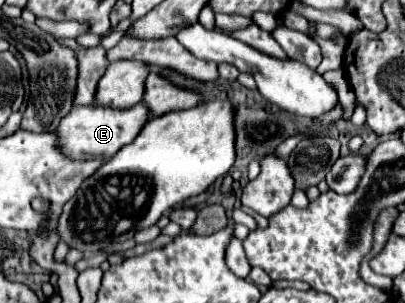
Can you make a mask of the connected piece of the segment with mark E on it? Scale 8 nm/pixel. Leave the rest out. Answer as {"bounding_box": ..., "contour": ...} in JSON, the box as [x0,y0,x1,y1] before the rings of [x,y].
{"bounding_box":[58,103,152,159],"contour":[[[144,103],[132,105],[130,109],[112,109],[112,107],[104,107],[104,105],[74,105],[74,109],[58,125],[58,141],[62,143],[62,151],[72,159],[110,159],[126,143],[134,141],[134,137],[142,131],[142,127],[150,119],[152,119],[152,113],[146,111]]]}

